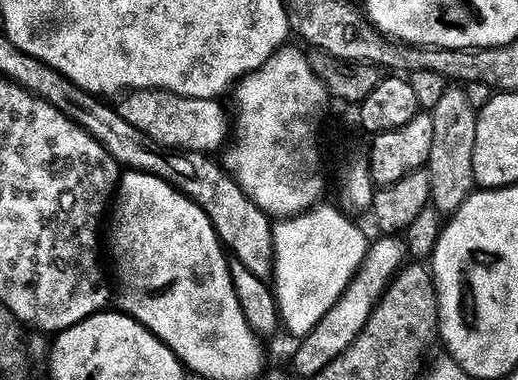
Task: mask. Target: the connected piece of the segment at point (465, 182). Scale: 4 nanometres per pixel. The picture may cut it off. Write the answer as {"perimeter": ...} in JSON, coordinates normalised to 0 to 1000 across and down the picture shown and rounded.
{"perimeter":[[[894,229],[857,232],[851,271],[844,271],[836,289],[840,376],[828,426],[832,468],[836,471],[832,513],[838,537],[847,542],[853,558],[863,566],[876,563],[880,550],[890,547],[919,495],[913,413],[921,387],[925,303],[919,279],[909,279],[909,255],[900,239],[903,242]]]}

